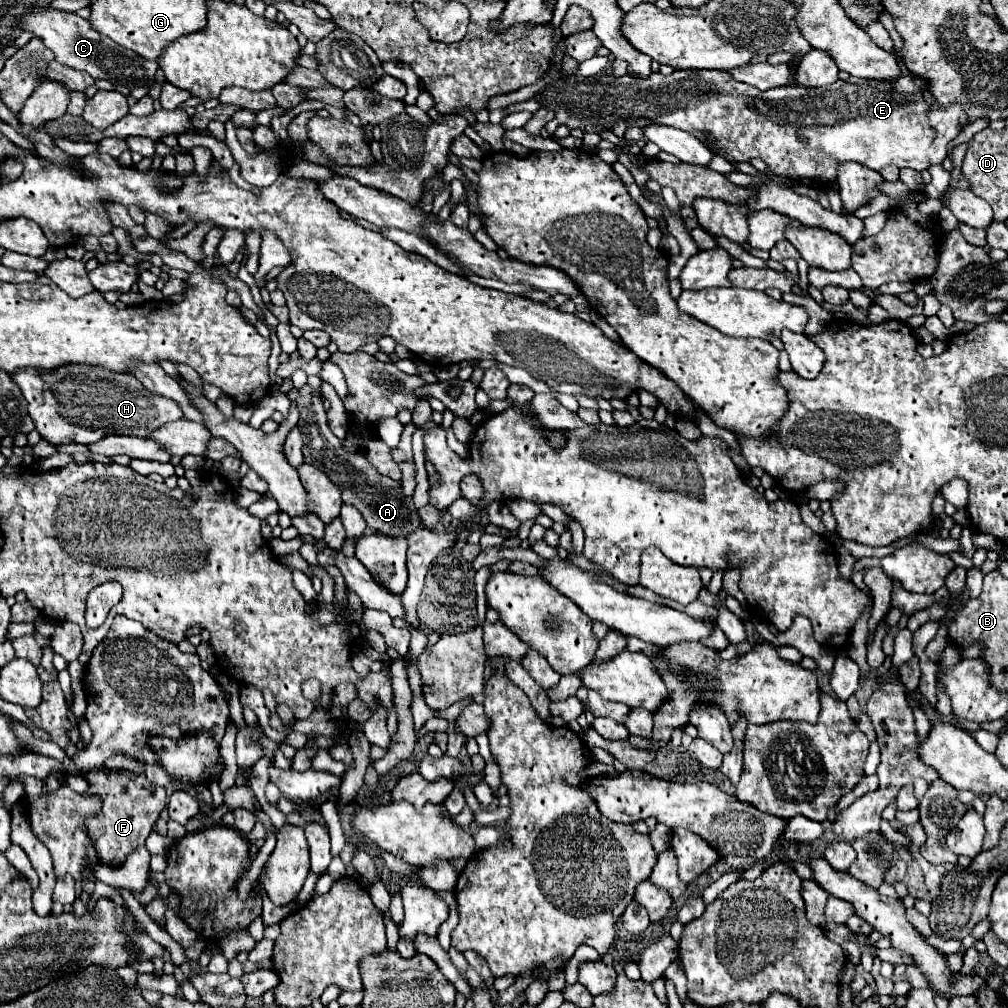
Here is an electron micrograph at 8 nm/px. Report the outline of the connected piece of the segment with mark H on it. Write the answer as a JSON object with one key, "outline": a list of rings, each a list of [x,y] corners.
{"outline":[[[66,365],[66,369],[58,369],[58,373],[34,373],[34,369],[22,369],[22,373],[14,373],[14,381],[28,401],[28,413],[38,433],[52,445],[92,445],[108,435],[146,439],[162,425],[182,419],[182,411],[172,399],[150,393],[136,377],[126,377],[126,373],[106,373],[106,369]]]}

